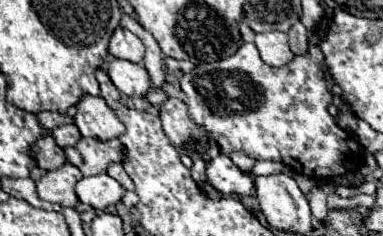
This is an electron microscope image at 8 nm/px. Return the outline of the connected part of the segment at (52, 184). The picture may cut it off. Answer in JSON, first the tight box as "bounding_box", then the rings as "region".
{"bounding_box":[37,163,83,207],"region":[[[65,163],[63,167],[59,167],[55,171],[47,171],[37,181],[37,193],[41,199],[59,203],[61,207],[75,207],[79,203],[79,199],[75,195],[75,183],[81,177],[83,175],[75,165]]]}

